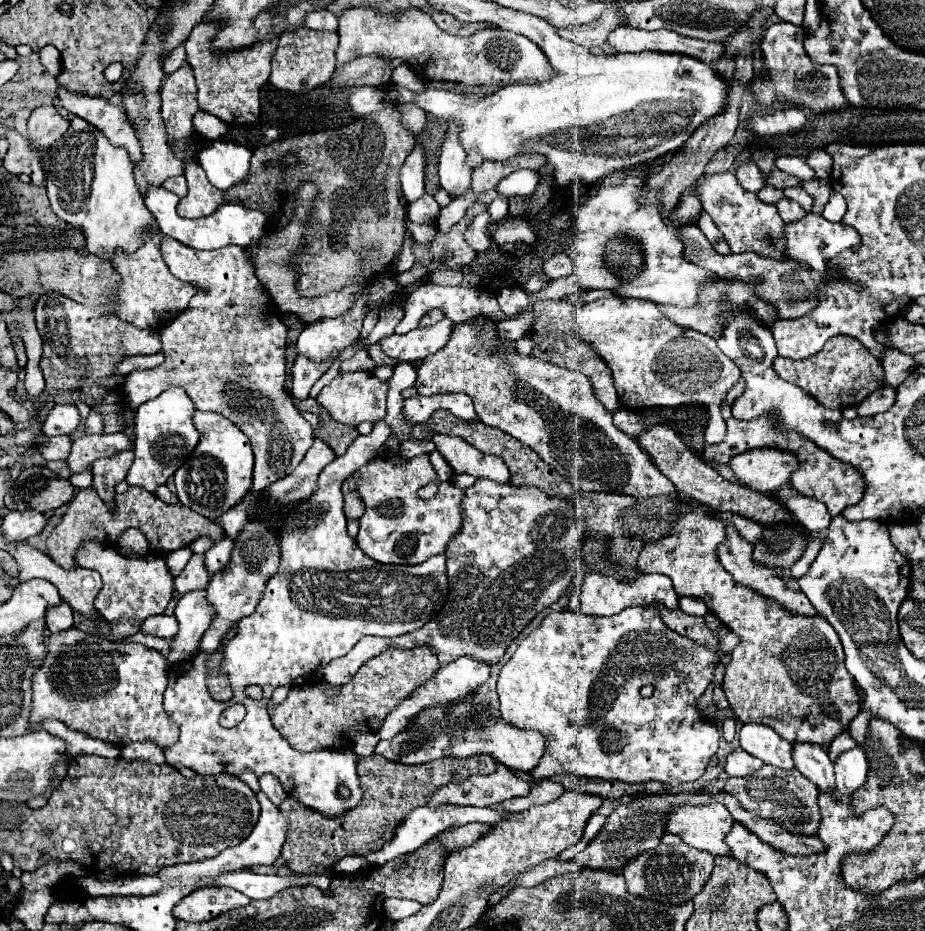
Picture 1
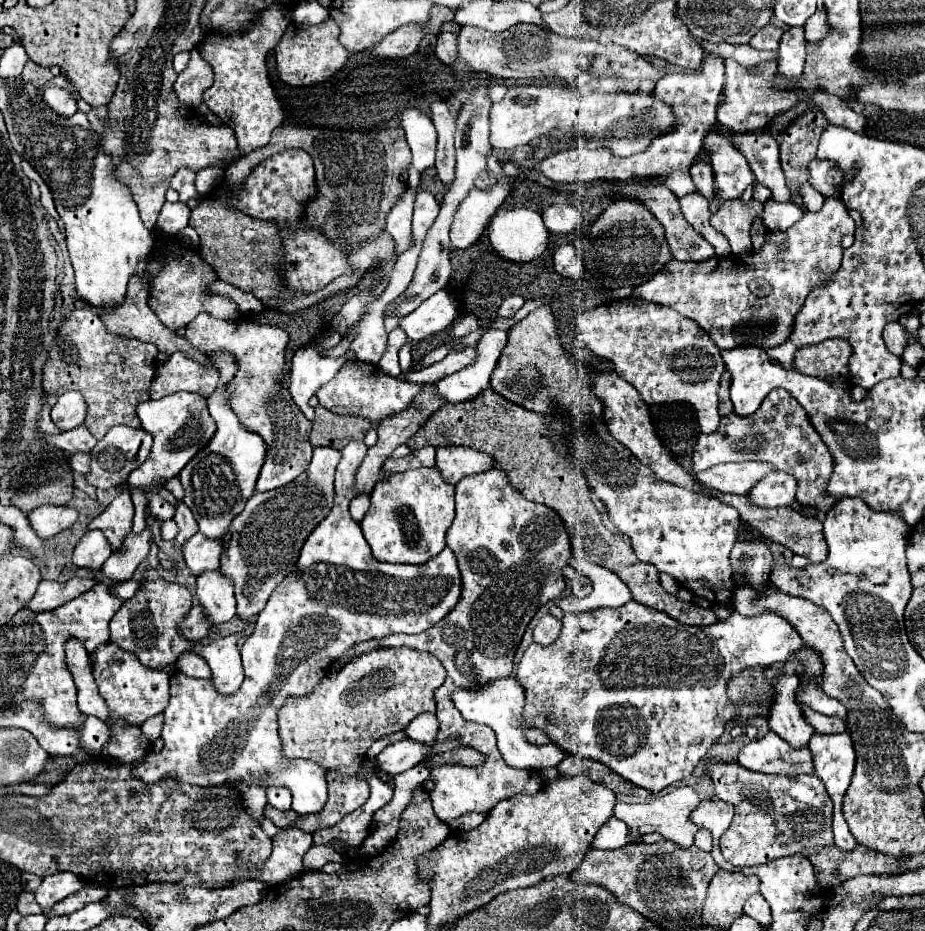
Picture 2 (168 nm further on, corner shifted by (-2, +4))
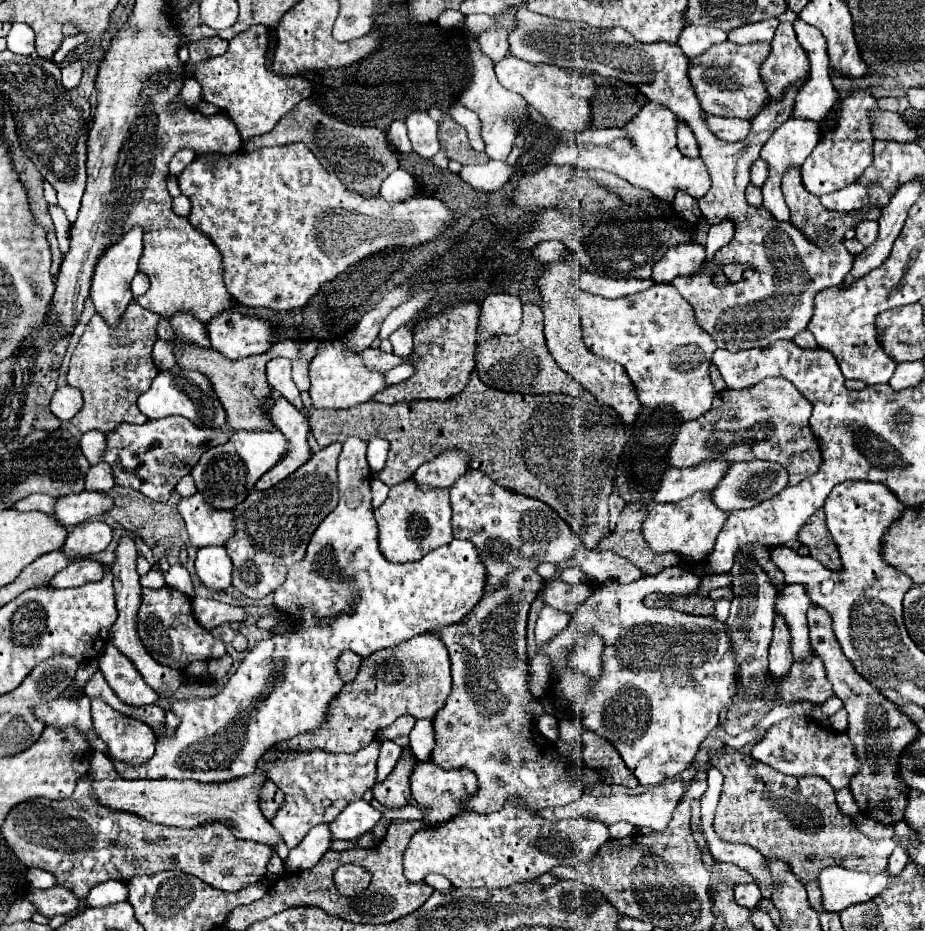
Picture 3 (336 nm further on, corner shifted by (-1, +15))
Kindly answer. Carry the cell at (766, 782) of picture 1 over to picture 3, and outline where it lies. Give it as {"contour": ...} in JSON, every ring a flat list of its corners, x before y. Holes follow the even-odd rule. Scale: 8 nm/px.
{"contour":[[721,754,711,760,725,776,715,832,729,842,755,846,767,858,781,858,793,866,793,874,805,886,809,904,819,910,819,872,827,866,843,866,859,872,879,874,897,846,893,838,871,840,855,828,855,820,843,814,835,802,835,790,819,776,787,776,759,764,747,754]]}

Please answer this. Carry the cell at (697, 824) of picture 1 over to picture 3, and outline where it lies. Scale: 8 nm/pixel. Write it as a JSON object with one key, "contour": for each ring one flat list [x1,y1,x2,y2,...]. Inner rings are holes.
{"contour":[[665,782,659,786,653,786,651,790,643,792,643,794,621,794,621,792,613,792,609,796,595,796,595,794,583,794,579,800,567,804,567,806,559,806,559,808,543,808,537,814,545,820,565,820,565,818,589,818,589,820,599,820,607,826,623,820,629,822,635,828,653,828,655,832,663,832,671,820,671,812,675,810,675,806,679,804,683,796,683,784,681,782]]}

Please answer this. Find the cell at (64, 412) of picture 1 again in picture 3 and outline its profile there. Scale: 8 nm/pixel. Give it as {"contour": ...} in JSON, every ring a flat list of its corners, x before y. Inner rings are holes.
{"contour":[[69,384,57,388,55,394,53,394,53,398,51,398,51,412,59,420,71,420,79,412,81,406,83,406,81,390,73,388]]}

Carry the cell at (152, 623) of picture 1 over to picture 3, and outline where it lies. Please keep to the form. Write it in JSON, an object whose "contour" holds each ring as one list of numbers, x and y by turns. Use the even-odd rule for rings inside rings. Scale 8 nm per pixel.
{"contour":[[193,598,193,614,197,622,207,630,225,622,241,622,247,618,241,606,231,606,217,600,205,600,205,598]]}

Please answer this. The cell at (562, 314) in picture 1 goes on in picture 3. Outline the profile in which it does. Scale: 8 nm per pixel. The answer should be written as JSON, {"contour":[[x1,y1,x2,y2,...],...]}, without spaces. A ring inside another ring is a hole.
{"contour":[[523,306,523,326,513,336,497,336,477,346,475,350,475,370,483,384,503,390,503,392,521,392,521,394,549,394,549,392,565,392,575,398,585,398,593,402,595,398,563,372,545,346,543,336,543,312,539,306]]}

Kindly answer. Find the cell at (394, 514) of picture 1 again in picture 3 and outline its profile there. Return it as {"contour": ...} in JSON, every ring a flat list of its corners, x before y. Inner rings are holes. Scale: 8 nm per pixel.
{"contour":[[405,480,393,486,387,500,375,508,375,520,379,526,379,548,389,562,415,562,427,552,453,540,447,488,423,492,413,480]]}

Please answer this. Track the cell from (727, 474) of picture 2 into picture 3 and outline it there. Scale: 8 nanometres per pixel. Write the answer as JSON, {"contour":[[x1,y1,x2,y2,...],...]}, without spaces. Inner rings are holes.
{"contour":[[707,460,695,468,667,468,653,492,655,502,679,502,699,490,715,488,727,466,729,464,721,460]]}

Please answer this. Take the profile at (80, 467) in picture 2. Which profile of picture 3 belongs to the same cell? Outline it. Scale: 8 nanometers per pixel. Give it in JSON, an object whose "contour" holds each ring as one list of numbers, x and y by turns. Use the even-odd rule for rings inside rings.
{"contour":[[101,462,97,466,91,466,89,474,85,476,85,488,87,490,99,490,99,492,107,492,111,488,115,488,115,474,111,472,111,466,107,462]]}

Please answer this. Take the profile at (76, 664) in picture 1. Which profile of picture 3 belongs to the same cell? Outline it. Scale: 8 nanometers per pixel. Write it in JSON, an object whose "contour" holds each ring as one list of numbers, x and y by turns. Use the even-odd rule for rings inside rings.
{"contour":[[111,642,105,644,97,660,105,680,125,704,145,706,159,700,159,696,141,680,141,674,137,672,133,662,125,654,119,654,119,650]]}

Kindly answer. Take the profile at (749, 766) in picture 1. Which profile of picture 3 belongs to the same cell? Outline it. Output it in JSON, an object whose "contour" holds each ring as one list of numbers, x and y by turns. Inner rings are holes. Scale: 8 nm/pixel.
{"contour":[[803,716,781,720,779,724,773,724,761,742,753,746,751,756,777,772,789,774,789,776,821,776,825,778,835,790,849,788,851,774,859,770,859,758,855,756,855,746,851,744,847,734,833,732,829,728,823,728,817,724,817,720,809,720]]}

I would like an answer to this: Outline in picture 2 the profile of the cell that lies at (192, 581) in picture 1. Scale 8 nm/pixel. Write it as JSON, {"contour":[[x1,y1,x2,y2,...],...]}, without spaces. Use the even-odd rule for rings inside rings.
{"contour":[[200,533,190,537,182,547,186,567,194,577,198,577,204,571,216,571,220,563,220,553,222,553,222,545,206,539]]}

